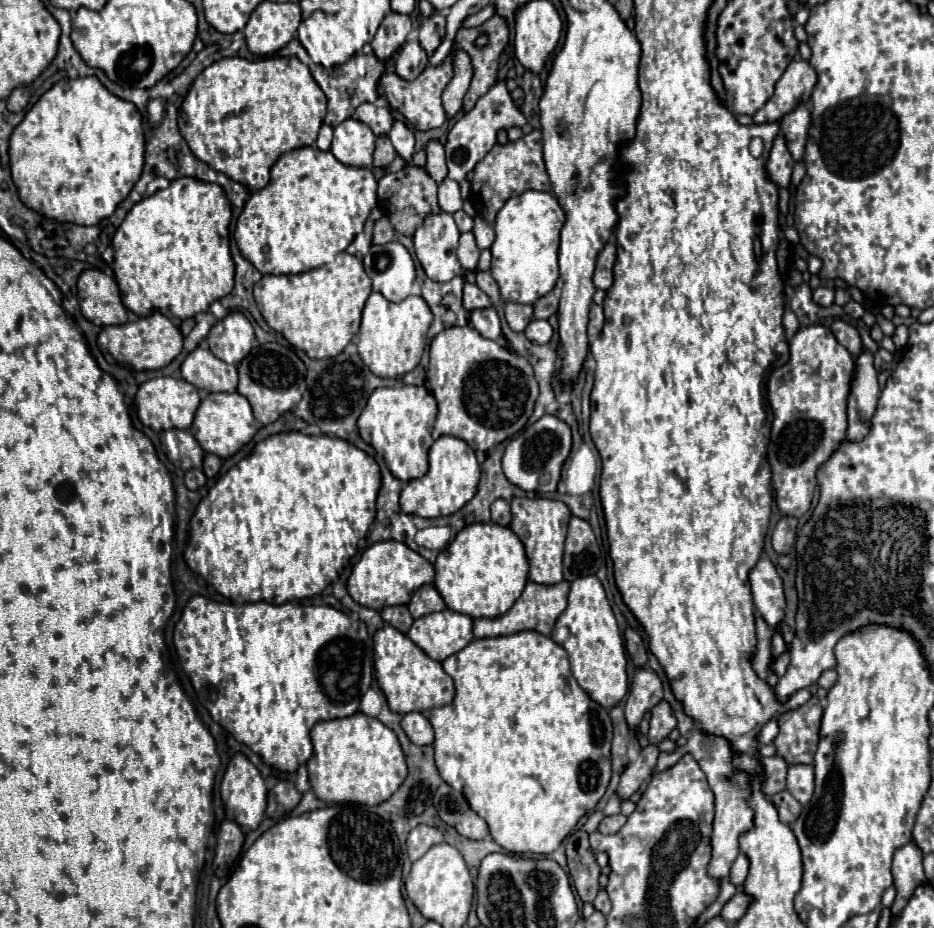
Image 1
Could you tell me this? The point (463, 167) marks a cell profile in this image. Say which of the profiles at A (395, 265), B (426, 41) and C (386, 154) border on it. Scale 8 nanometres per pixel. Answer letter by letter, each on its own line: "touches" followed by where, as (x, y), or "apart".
A: apart
B: apart
C: apart

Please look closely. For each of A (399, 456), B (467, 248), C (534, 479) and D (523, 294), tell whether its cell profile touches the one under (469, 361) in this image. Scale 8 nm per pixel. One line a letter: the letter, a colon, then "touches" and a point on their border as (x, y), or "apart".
A: touches (437, 410)
B: apart
C: touches (518, 432)
D: apart

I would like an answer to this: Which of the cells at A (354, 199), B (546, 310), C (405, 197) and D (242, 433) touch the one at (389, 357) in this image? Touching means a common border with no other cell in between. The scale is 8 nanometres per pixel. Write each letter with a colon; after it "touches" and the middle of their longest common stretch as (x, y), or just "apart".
A: apart
B: apart
C: apart
D: apart

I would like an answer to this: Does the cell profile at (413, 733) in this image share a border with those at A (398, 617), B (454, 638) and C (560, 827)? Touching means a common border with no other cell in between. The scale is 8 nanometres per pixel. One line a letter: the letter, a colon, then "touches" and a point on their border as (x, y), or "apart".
A: apart
B: apart
C: touches (432, 728)

